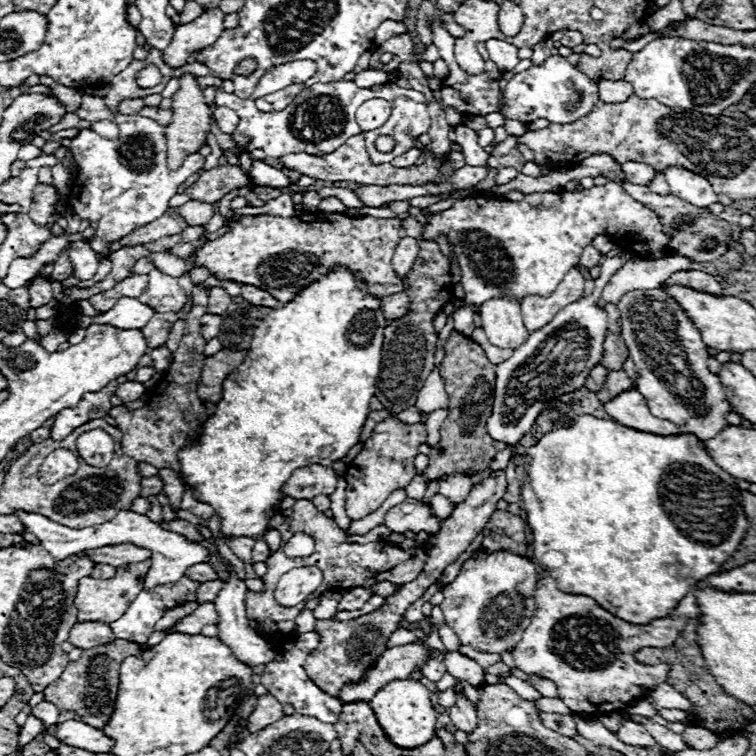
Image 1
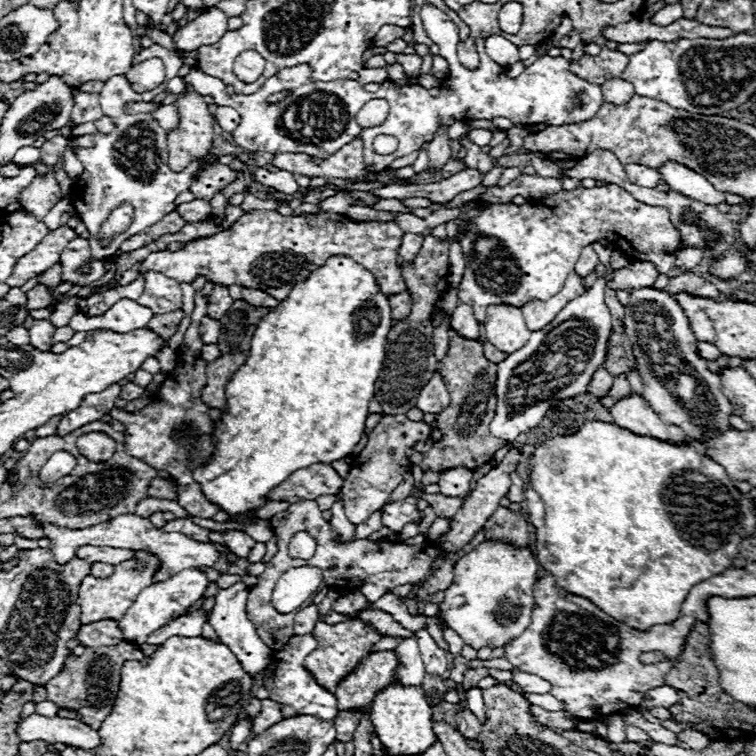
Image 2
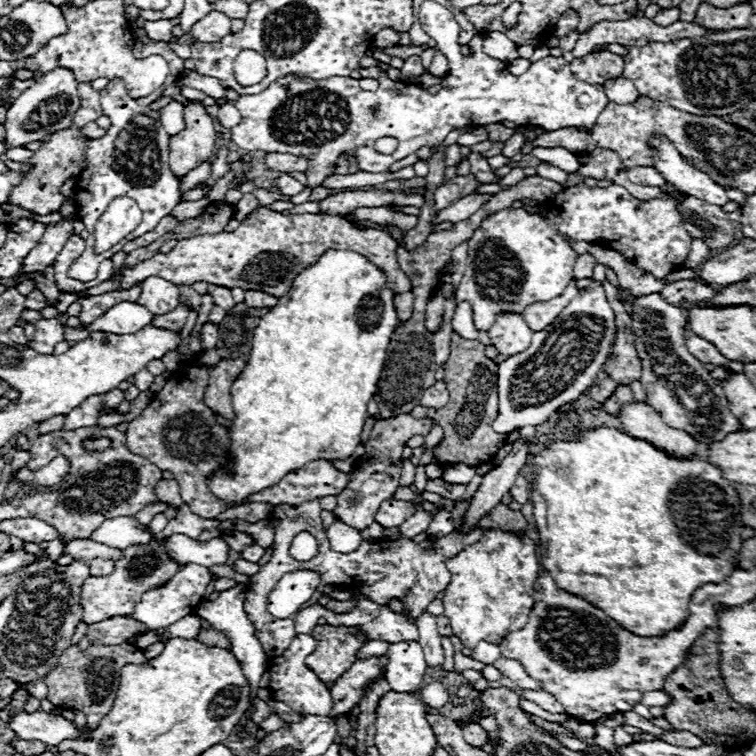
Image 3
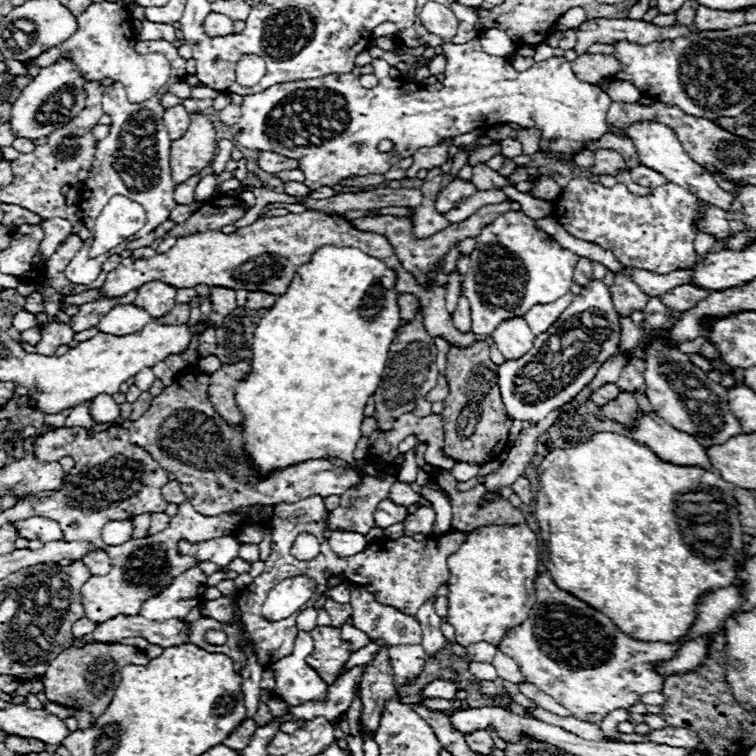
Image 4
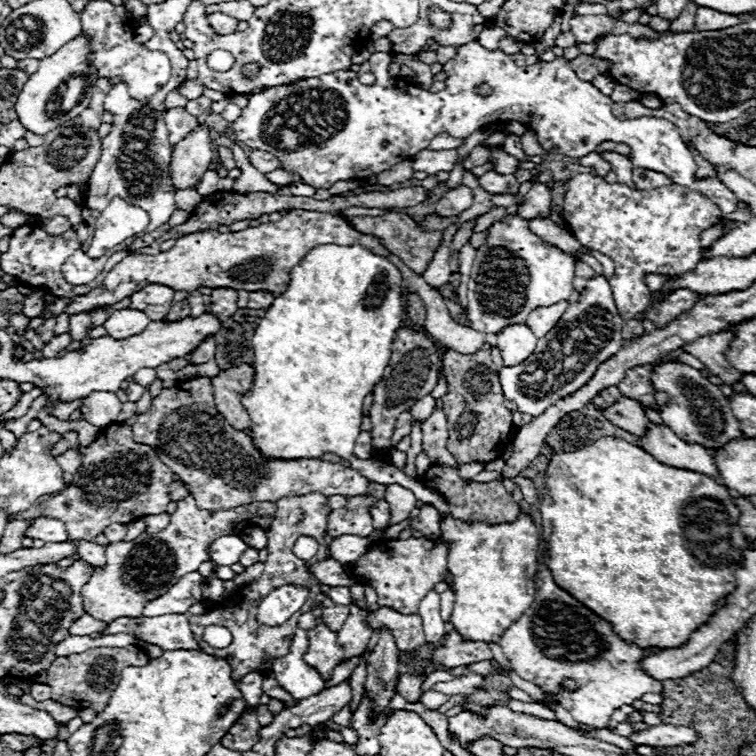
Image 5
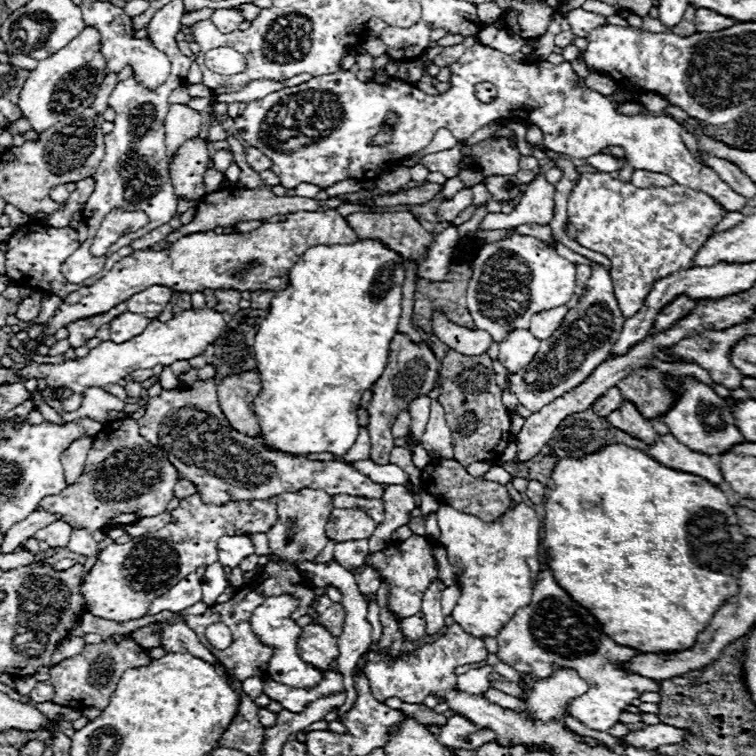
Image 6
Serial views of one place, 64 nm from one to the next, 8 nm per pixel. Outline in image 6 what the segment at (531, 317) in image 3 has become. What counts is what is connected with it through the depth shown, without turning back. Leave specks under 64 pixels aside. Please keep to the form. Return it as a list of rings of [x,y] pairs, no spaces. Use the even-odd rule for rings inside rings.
[[[558,306],[558,308],[550,308],[550,310],[542,310],[542,312],[534,314],[530,318],[530,332],[534,332],[534,336],[538,336],[538,340],[550,338],[552,332],[560,326],[566,312],[568,312],[566,306]]]

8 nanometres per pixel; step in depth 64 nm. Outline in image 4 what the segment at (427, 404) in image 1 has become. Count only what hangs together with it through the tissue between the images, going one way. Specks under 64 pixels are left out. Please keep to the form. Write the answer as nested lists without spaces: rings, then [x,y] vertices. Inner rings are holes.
[[[440,374],[434,390],[430,392],[430,398],[426,396],[426,400],[430,400],[430,402],[442,402],[442,400],[446,399],[446,396],[448,396],[448,383],[447,380],[444,380],[444,376]]]

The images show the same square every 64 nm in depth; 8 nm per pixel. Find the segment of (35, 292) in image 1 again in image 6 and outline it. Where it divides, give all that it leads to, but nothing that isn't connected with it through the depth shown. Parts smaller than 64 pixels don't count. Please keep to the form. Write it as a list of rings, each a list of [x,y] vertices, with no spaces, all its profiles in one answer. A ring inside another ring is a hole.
[[[32,292],[28,298],[22,300],[16,316],[24,322],[28,320],[34,320],[38,314],[40,314],[40,300],[42,300],[42,292]]]

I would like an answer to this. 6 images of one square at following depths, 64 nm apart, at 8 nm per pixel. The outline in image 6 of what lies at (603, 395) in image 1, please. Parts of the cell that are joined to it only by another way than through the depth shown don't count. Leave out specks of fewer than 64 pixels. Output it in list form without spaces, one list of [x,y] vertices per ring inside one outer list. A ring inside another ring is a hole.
[[[628,400],[624,404],[620,404],[620,408],[616,408],[614,412],[610,412],[608,420],[610,420],[610,424],[614,424],[614,428],[624,430],[624,432],[636,436],[638,440],[642,440],[646,444],[654,442],[656,436],[658,436],[656,430],[652,428],[652,424]]]

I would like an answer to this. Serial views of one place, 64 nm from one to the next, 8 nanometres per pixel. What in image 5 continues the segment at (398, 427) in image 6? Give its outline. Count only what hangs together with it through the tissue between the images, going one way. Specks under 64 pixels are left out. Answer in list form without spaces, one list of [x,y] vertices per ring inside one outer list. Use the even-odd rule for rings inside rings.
[[[404,412],[402,416],[398,416],[394,434],[392,434],[392,438],[390,438],[390,448],[396,448],[396,444],[398,444],[404,436],[408,436],[408,434],[412,432],[412,424],[414,424],[414,420],[412,420],[412,414],[410,414],[410,412]]]

